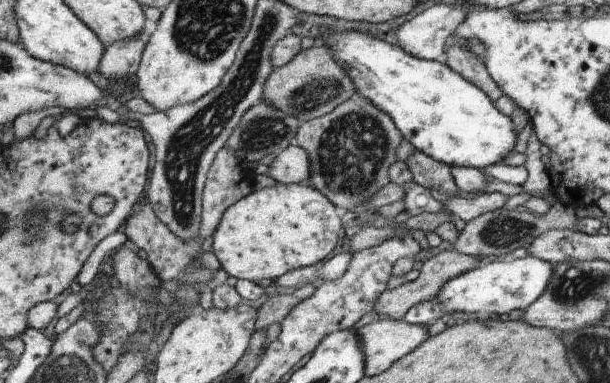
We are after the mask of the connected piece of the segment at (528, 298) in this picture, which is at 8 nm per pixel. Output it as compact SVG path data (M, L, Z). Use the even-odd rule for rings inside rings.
M526 256L521 259L511 259L506 262L489 262L485 266L475 266L459 276L447 280L431 300L423 300L411 306L411 310L403 316L405 322L426 327L431 320L441 318L449 310L459 310L467 314L483 312L497 314L503 312L505 318L513 316L527 308L534 299L543 292L551 275L551 265L539 258Z

